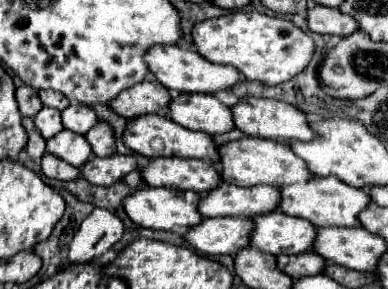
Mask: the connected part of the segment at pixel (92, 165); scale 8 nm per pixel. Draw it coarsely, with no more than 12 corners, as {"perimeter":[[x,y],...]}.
{"perimeter":[[92,156],[82,176],[112,186],[136,170],[136,156]]}

